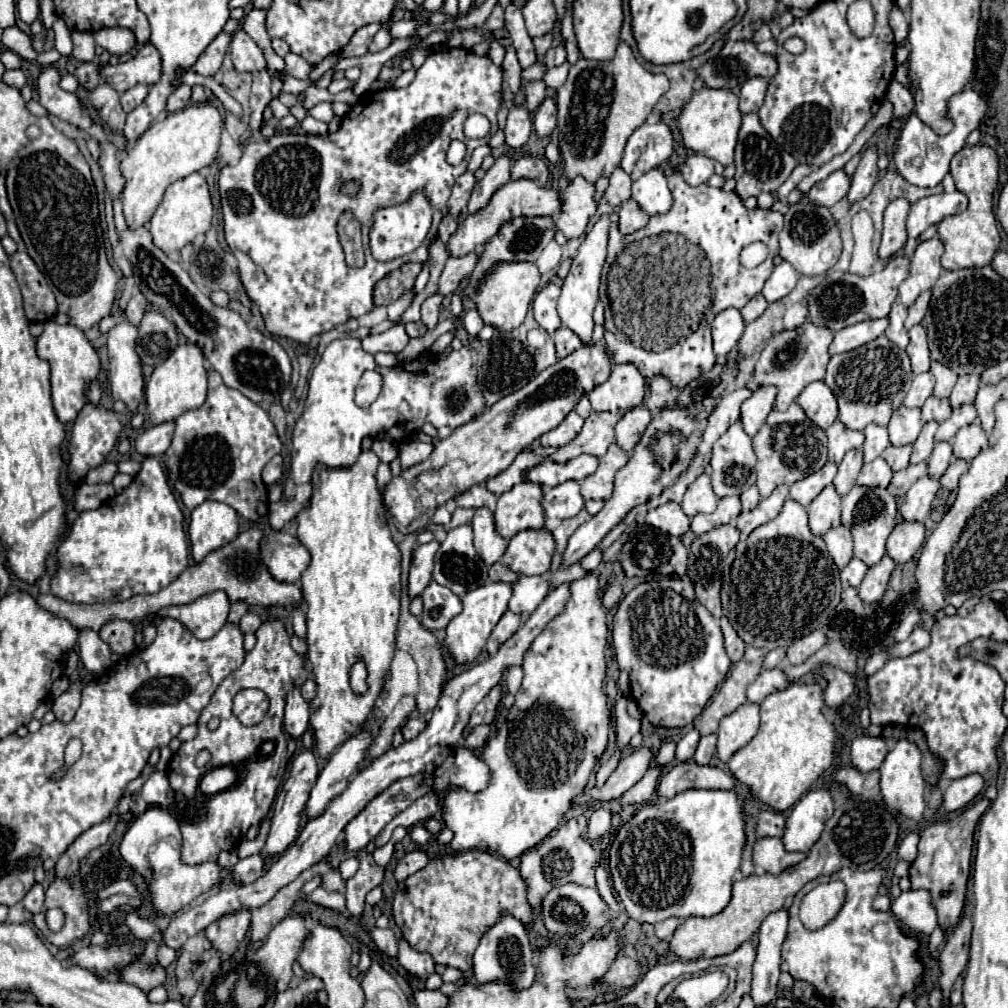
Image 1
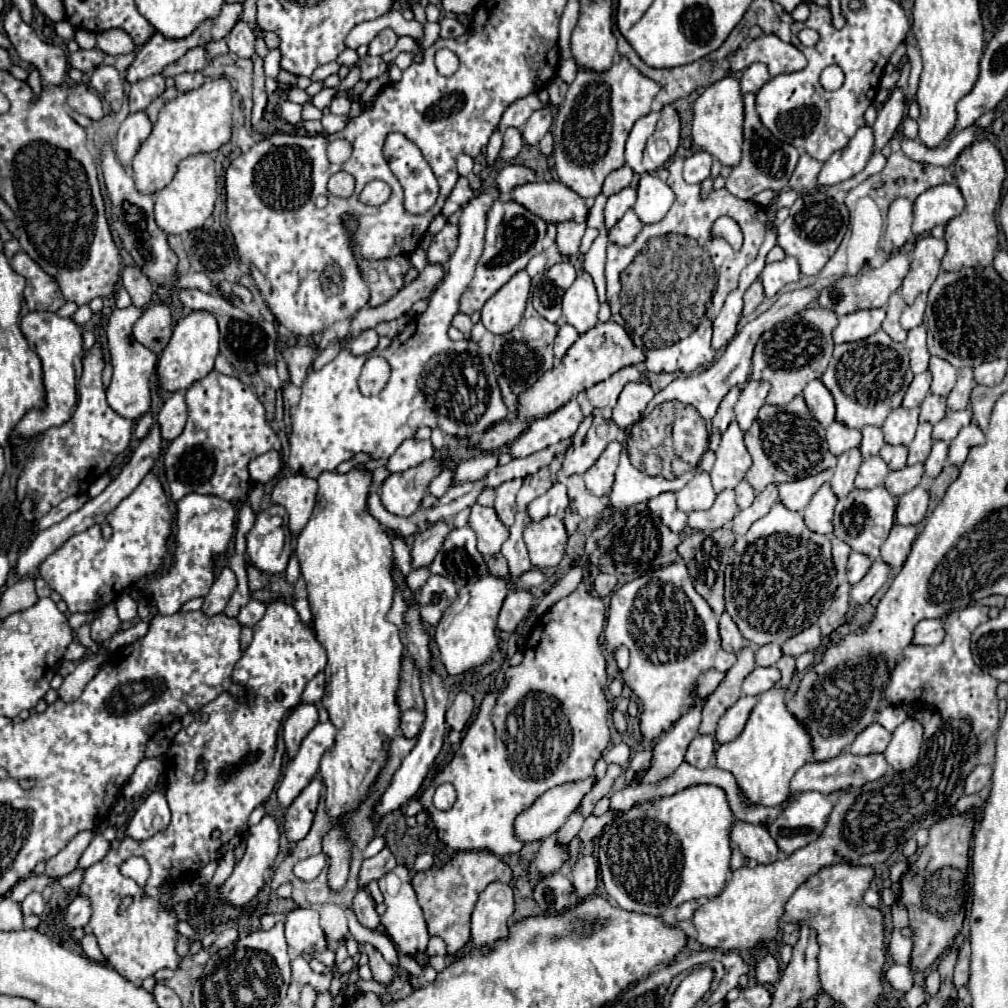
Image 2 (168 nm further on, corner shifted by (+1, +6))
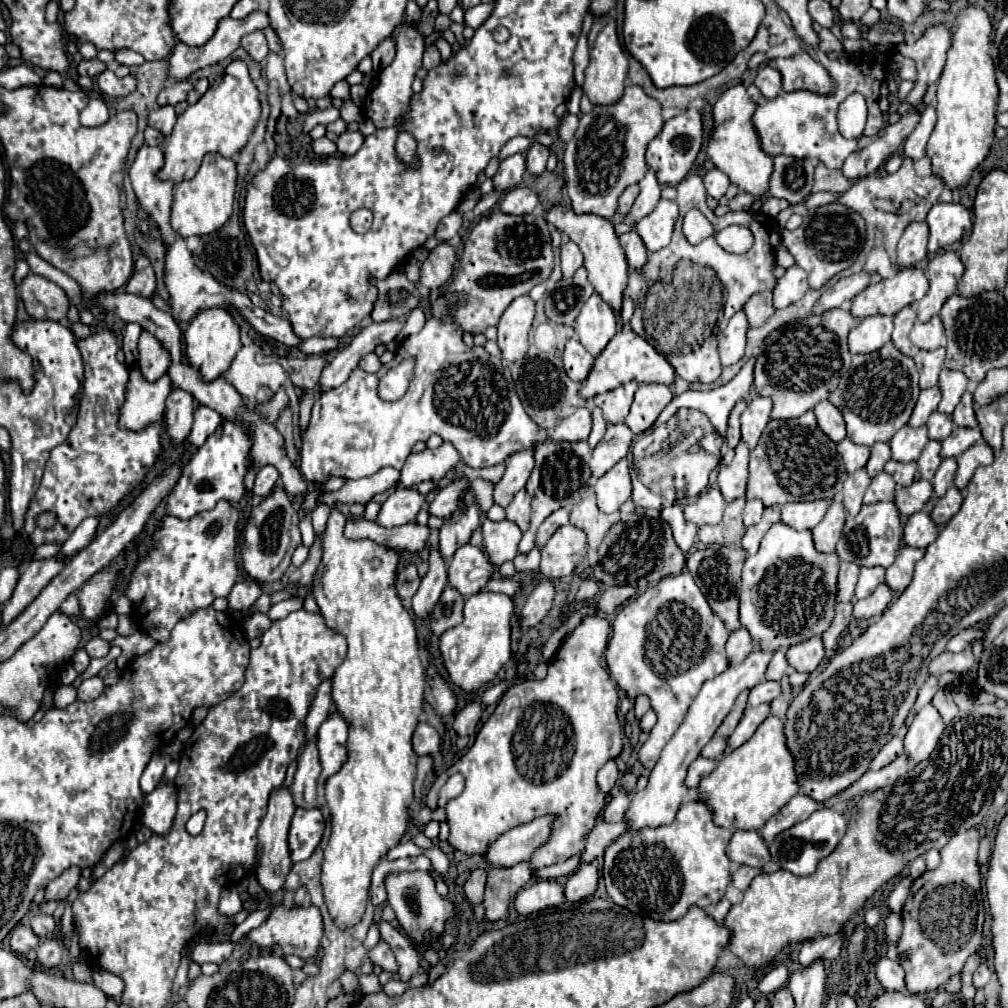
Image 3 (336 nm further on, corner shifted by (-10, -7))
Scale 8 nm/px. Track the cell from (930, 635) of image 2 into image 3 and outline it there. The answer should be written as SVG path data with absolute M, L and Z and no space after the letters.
M967 628L965 632L959 632L957 636L953 636L947 644L949 652L963 652L967 646L971 646L977 638L983 638L985 630L983 628Z

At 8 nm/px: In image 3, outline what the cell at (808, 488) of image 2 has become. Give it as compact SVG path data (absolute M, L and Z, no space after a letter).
M831 500L791 502L781 508L781 522L795 530L813 530L825 516Z

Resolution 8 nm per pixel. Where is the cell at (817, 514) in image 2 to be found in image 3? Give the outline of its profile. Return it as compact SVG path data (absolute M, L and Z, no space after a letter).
M835 500L829 506L825 518L811 530L815 548L819 552L825 552L825 554L835 552L835 544L837 544L837 540L841 536L841 530L843 530L843 524L845 524L845 516L847 514L845 514L843 504L839 500Z

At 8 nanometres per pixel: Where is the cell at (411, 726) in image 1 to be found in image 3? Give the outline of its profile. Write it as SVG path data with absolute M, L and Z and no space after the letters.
M421 722L415 728L415 734L413 734L413 750L417 752L417 756L437 754L439 748L441 748L441 736L439 736L439 732L433 726Z

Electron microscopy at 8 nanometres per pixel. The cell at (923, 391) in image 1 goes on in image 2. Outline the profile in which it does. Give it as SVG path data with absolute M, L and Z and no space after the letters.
M924 371L920 375L914 377L914 381L910 383L906 395L904 395L904 401L902 401L902 407L910 409L910 407L918 407L922 403L922 399L926 397L928 389L930 389L930 383L932 383L932 375L930 371Z

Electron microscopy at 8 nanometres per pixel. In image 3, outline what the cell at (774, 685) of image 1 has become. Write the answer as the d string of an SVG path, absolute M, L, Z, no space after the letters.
M759 682L749 690L749 706L759 706L759 704L769 704L773 698L781 694L781 686L777 682Z

